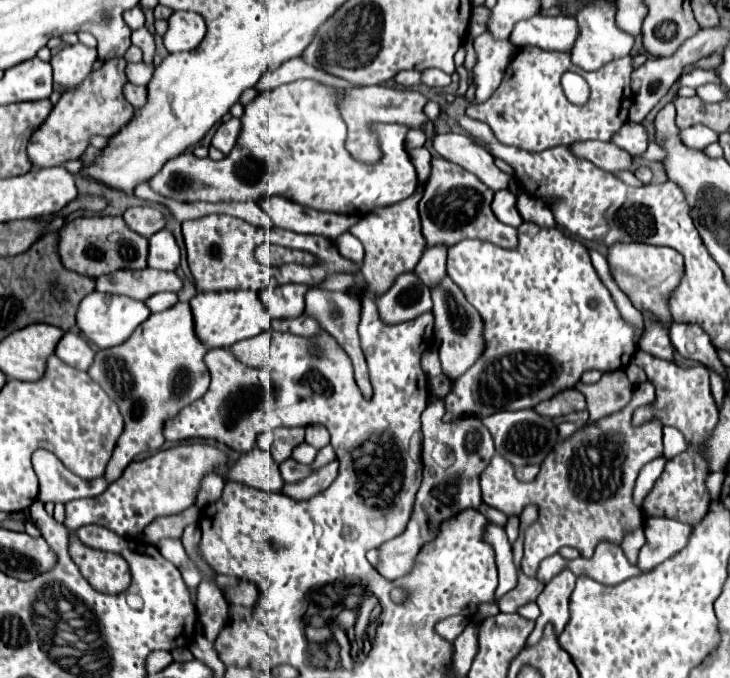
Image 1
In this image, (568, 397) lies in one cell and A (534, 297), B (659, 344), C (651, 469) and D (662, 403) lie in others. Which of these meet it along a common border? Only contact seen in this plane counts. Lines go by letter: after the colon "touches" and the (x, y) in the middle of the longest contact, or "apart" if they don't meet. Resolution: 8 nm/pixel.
A: touches (552, 397)
B: apart
C: apart
D: apart

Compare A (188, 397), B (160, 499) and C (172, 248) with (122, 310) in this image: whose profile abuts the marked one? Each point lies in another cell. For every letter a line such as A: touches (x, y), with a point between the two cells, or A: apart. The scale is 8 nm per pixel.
A: touches (128, 337)
B: apart
C: apart

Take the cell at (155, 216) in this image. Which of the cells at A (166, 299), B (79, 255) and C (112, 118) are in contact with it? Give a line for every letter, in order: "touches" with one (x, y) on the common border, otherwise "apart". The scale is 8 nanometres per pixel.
A: apart
B: touches (132, 229)
C: apart

